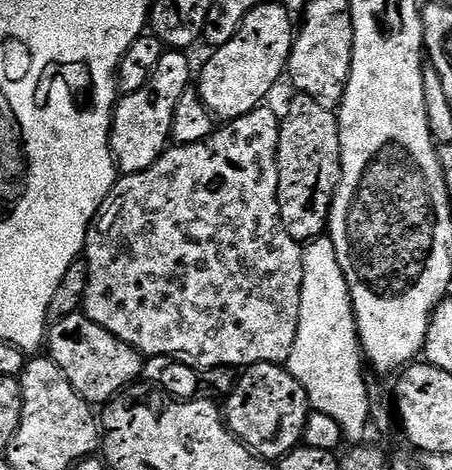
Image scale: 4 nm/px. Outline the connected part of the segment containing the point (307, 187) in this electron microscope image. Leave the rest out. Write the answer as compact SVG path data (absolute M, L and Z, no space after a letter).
M299 93L280 121L280 140L276 150L278 165L278 205L280 220L301 245L319 239L328 225L332 198L340 184L340 124L333 112L322 109L318 101Z

